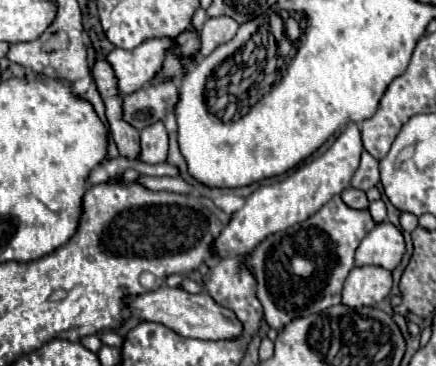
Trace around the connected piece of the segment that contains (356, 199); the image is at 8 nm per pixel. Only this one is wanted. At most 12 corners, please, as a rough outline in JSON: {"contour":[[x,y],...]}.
{"contour":[[355,188],[343,190],[341,198],[353,210],[367,210],[365,194]]}

